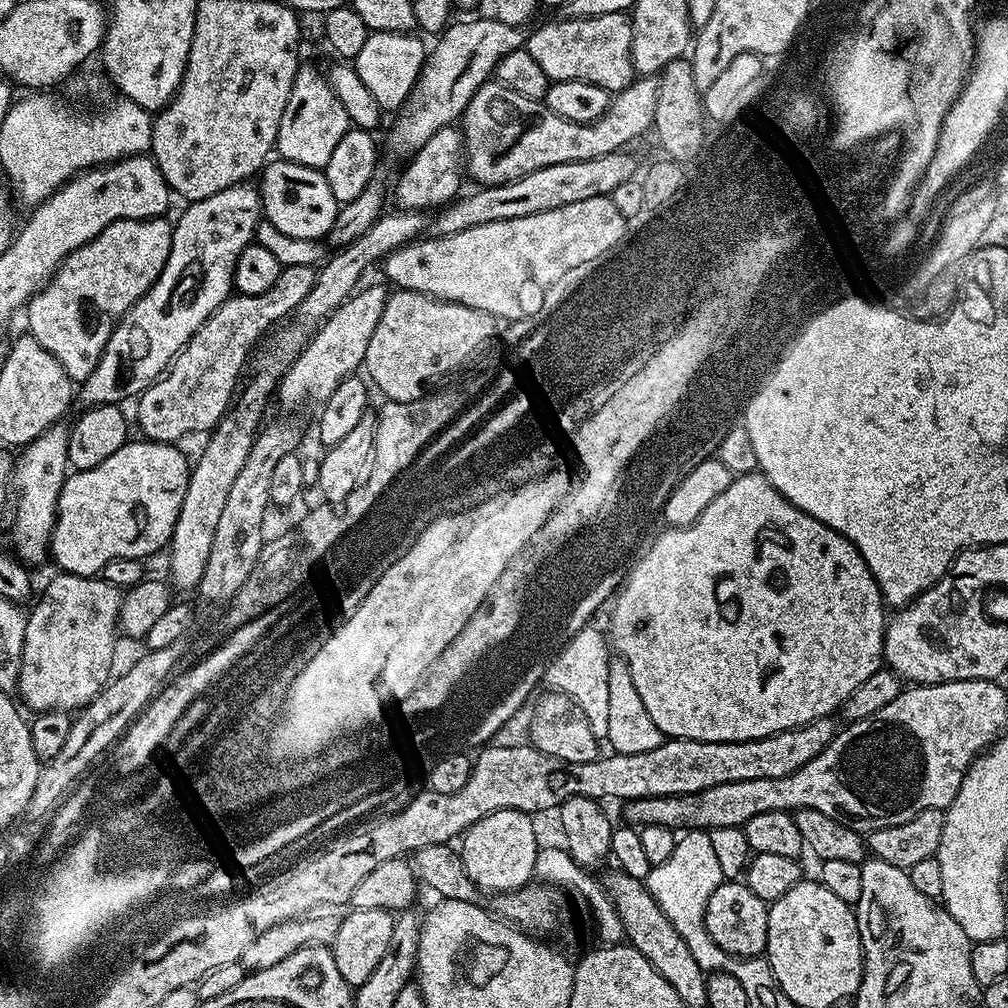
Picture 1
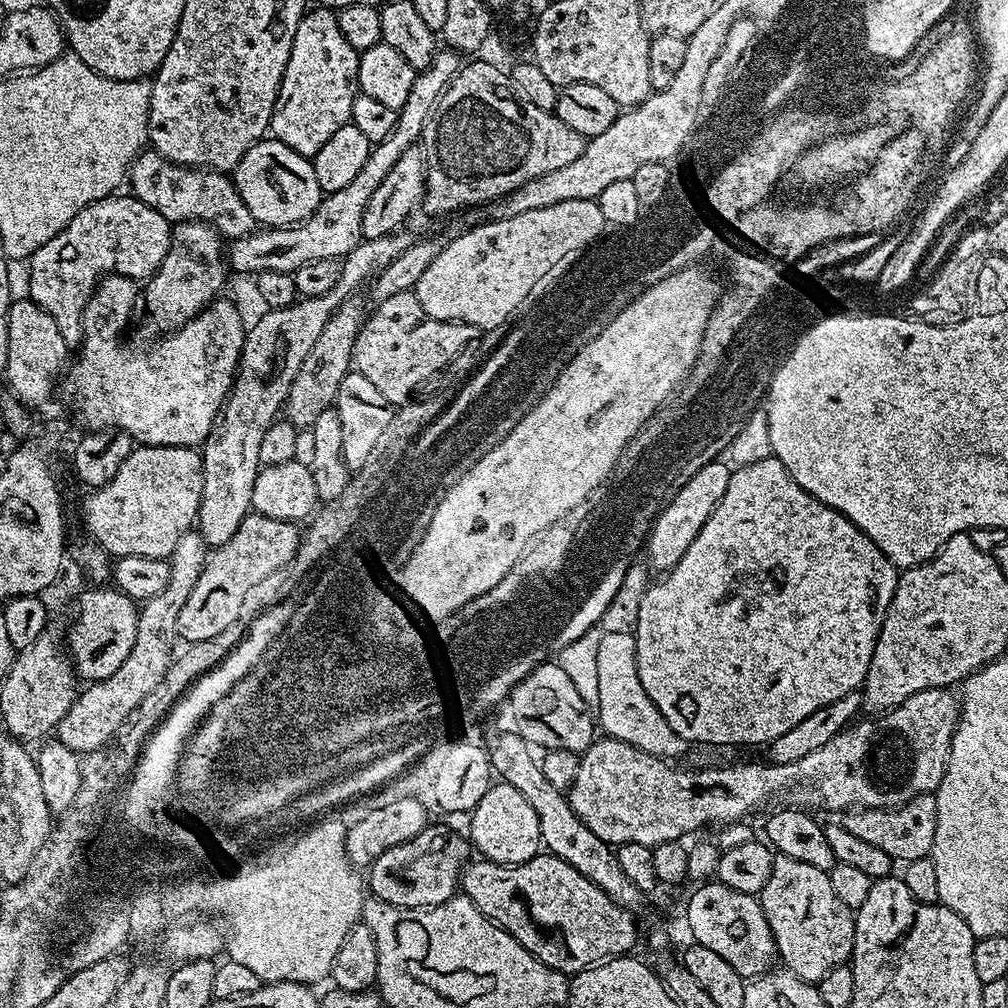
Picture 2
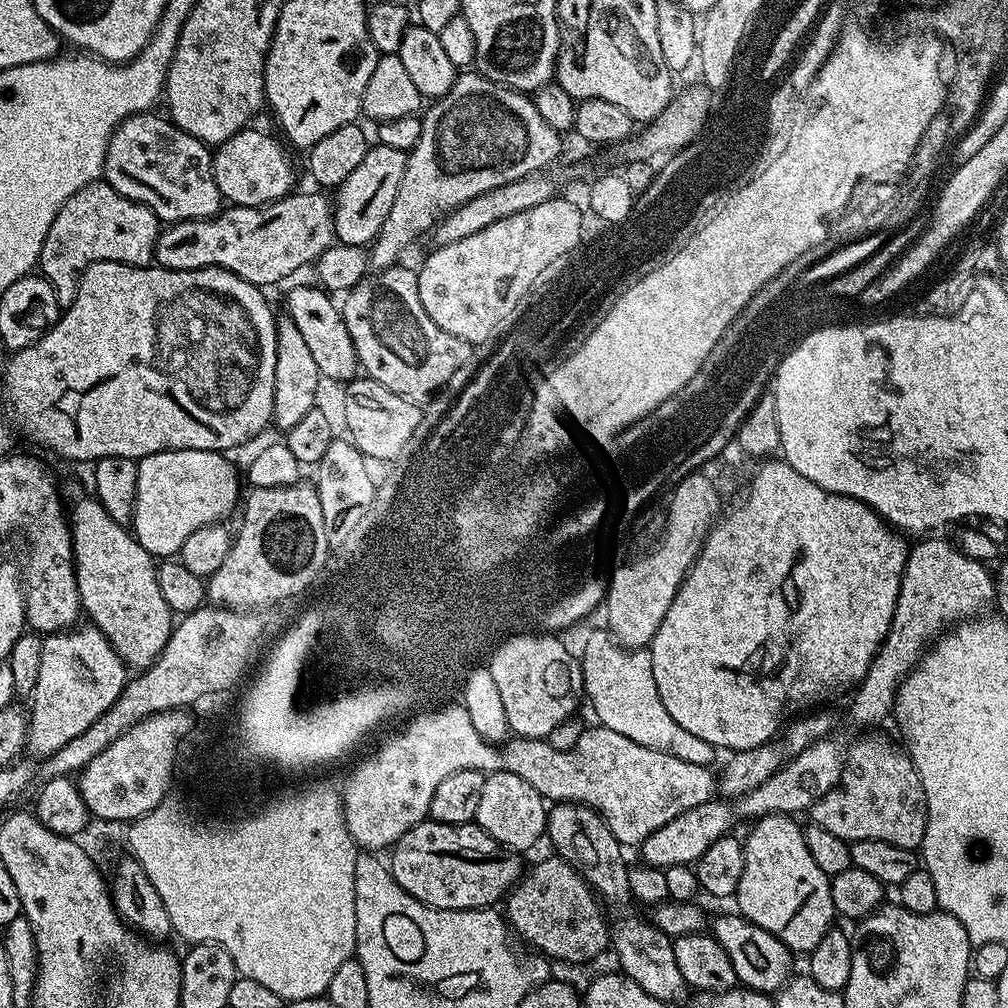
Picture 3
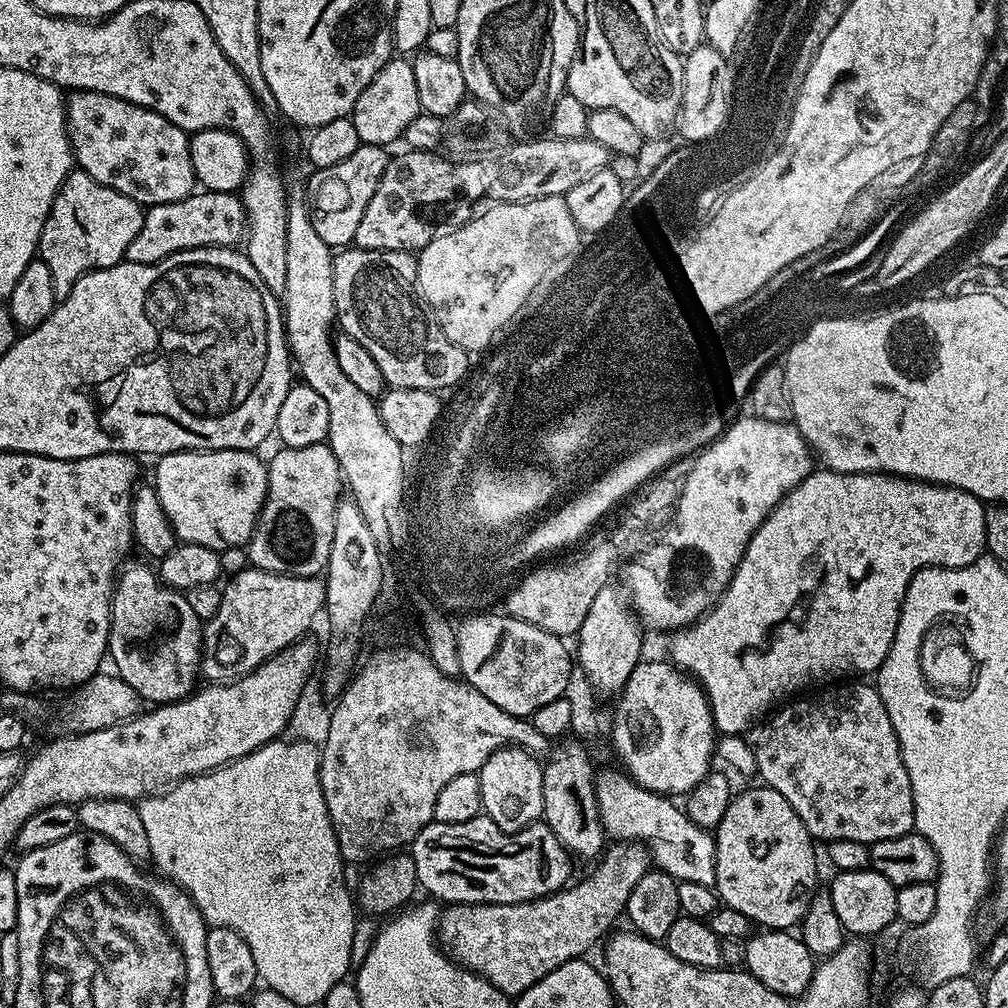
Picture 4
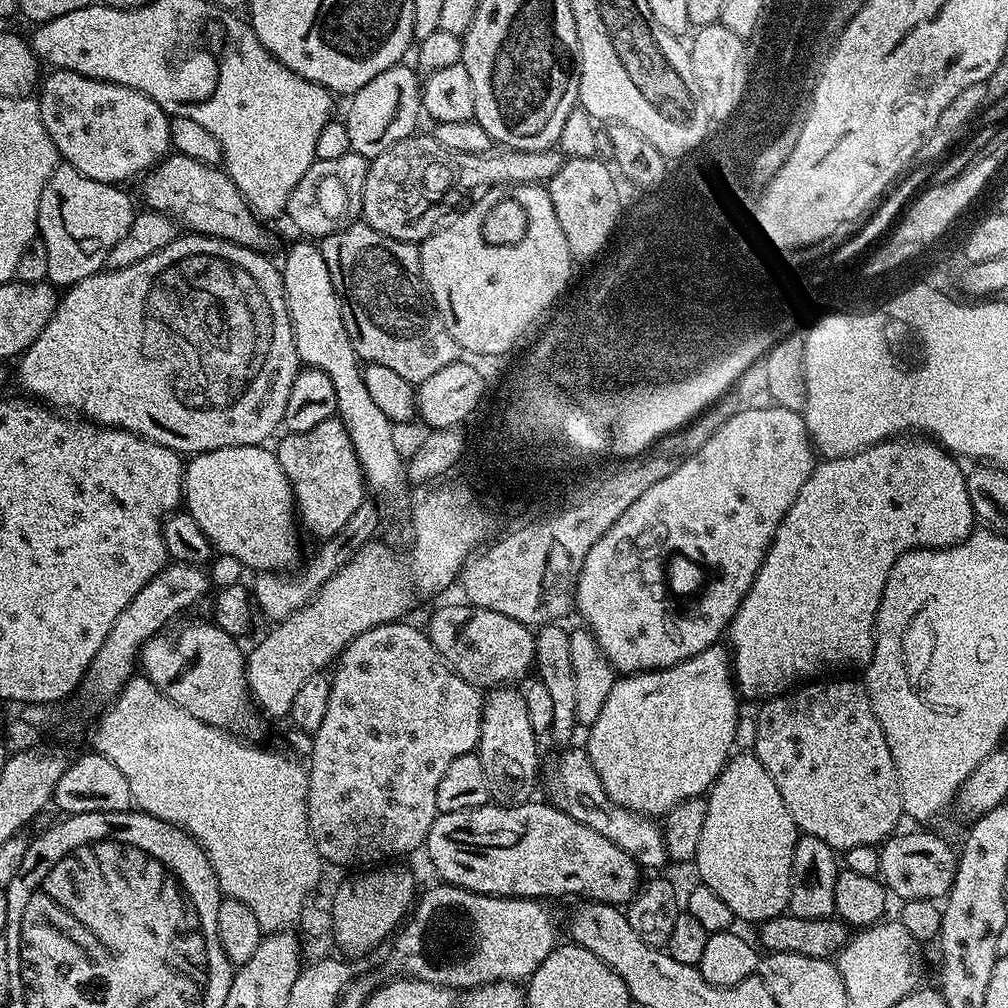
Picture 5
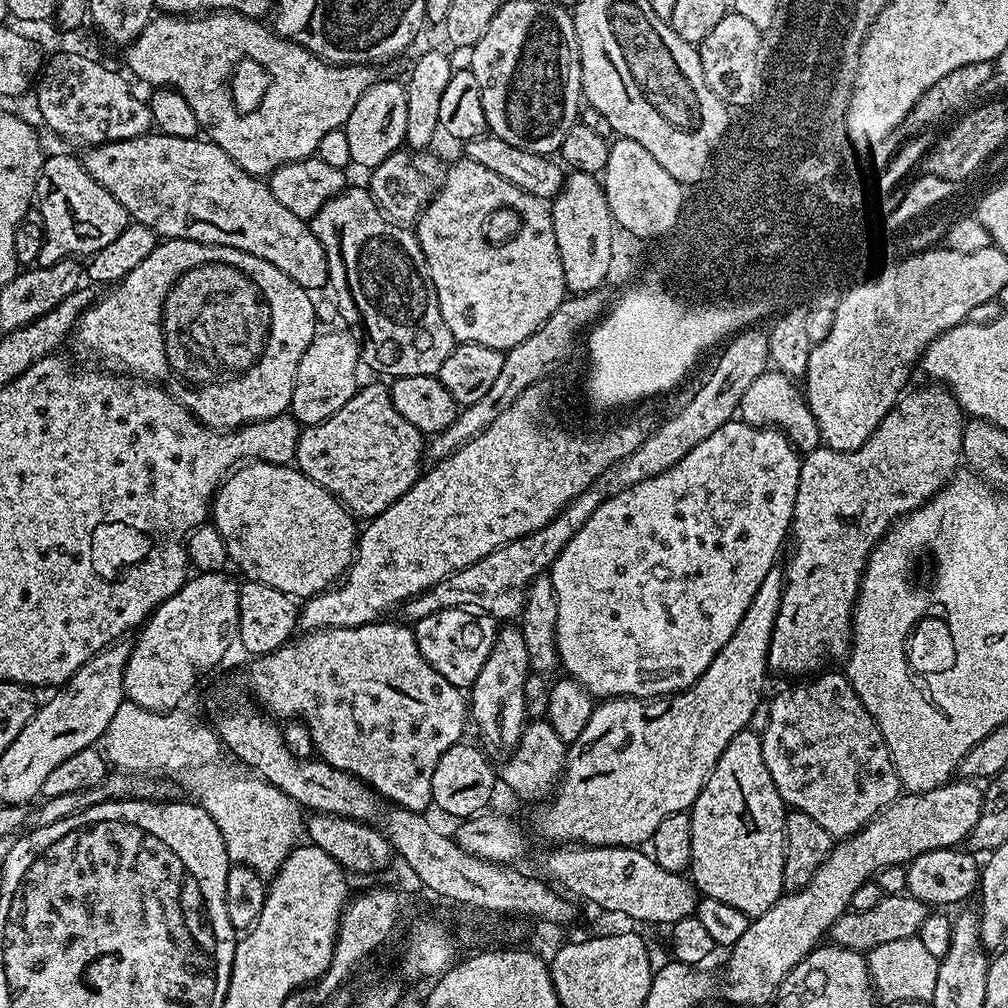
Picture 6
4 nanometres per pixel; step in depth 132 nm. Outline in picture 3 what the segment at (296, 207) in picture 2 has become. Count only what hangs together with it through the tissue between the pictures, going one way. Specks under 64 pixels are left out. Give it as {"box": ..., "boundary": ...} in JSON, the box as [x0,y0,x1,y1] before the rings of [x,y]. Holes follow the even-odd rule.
{"box":[212,126,293,208],"boundary":[[[256,126],[243,128],[219,145],[212,152],[212,169],[220,195],[229,205],[261,208],[264,204],[281,200],[293,191],[292,164],[283,146],[274,137],[259,132]]]}

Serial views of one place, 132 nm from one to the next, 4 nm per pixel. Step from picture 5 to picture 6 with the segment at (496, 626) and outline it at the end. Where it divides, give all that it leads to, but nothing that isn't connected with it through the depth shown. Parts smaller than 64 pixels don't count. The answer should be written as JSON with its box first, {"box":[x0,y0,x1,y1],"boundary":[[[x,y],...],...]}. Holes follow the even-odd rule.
{"box":[414,608,498,689],"boundary":[[[447,608],[438,610],[438,614],[430,614],[430,618],[415,621],[414,631],[418,650],[422,650],[422,658],[446,678],[455,688],[471,689],[478,678],[482,666],[486,666],[486,658],[490,658],[490,650],[496,641],[498,621],[492,616],[483,615],[467,608]]]}

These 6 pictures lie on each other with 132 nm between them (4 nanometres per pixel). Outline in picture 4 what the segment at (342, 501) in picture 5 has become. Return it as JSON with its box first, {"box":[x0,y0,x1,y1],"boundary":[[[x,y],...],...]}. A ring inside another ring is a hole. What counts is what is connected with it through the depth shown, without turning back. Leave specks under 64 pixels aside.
{"box":[246,443,342,577],"boundary":[[[327,443],[297,448],[277,447],[272,461],[267,461],[268,493],[260,507],[256,529],[246,545],[251,567],[272,571],[276,575],[319,577],[328,567],[330,550],[334,546],[335,512],[342,499],[342,477],[338,458],[334,458]]]}

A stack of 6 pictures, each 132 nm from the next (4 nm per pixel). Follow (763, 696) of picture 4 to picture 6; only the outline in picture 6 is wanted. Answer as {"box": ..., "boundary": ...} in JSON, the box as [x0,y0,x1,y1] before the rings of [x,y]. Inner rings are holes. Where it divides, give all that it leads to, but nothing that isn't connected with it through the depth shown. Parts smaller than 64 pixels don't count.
{"box":[768,386,966,678],"boundary":[[[928,386],[901,395],[896,406],[870,434],[870,438],[853,452],[835,452],[823,446],[801,459],[798,474],[798,498],[794,502],[790,548],[792,557],[783,569],[782,606],[770,638],[768,667],[792,678],[808,678],[823,673],[839,662],[847,661],[852,646],[852,609],[860,592],[860,580],[872,553],[872,547],[897,520],[928,503],[962,464],[962,434],[966,413],[955,396],[944,386]]]}

